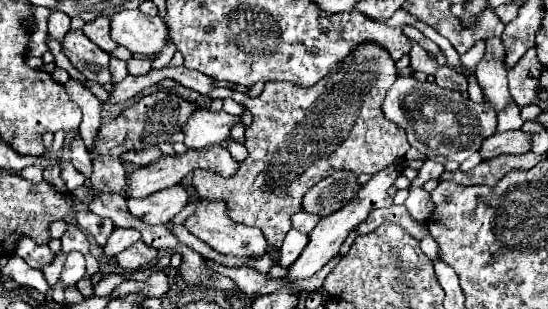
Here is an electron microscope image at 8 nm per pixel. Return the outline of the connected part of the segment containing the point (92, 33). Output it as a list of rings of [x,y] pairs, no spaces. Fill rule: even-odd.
[[[98,16],[96,20],[84,24],[82,30],[104,52],[114,52],[118,48],[118,44],[110,38],[110,18],[108,16]]]

